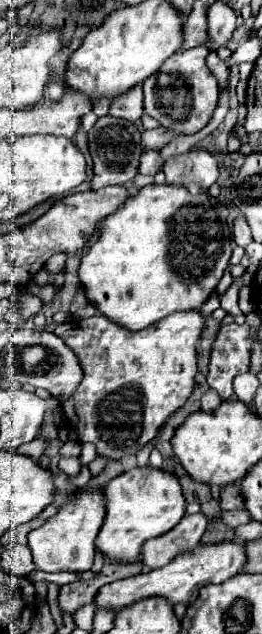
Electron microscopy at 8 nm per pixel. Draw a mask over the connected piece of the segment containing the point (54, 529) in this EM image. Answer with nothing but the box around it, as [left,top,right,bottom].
[28,486,106,572]

